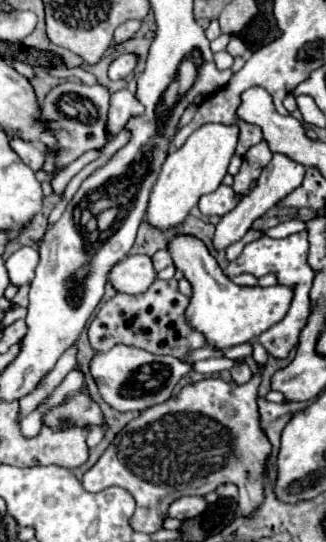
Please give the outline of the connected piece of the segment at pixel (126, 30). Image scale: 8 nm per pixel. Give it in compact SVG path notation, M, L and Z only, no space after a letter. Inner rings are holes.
M130 20L130 22L124 22L116 28L114 32L114 44L116 46L122 46L126 42L130 42L130 38L134 38L134 34L140 30L140 22L138 20Z

